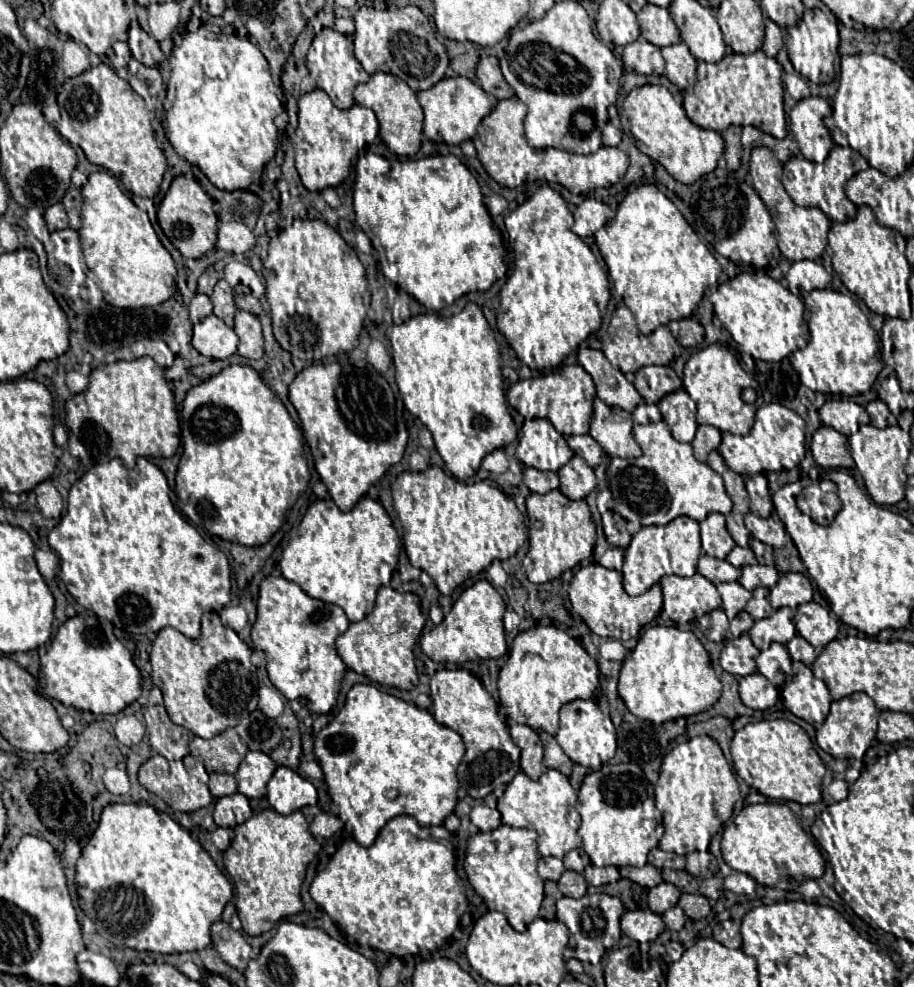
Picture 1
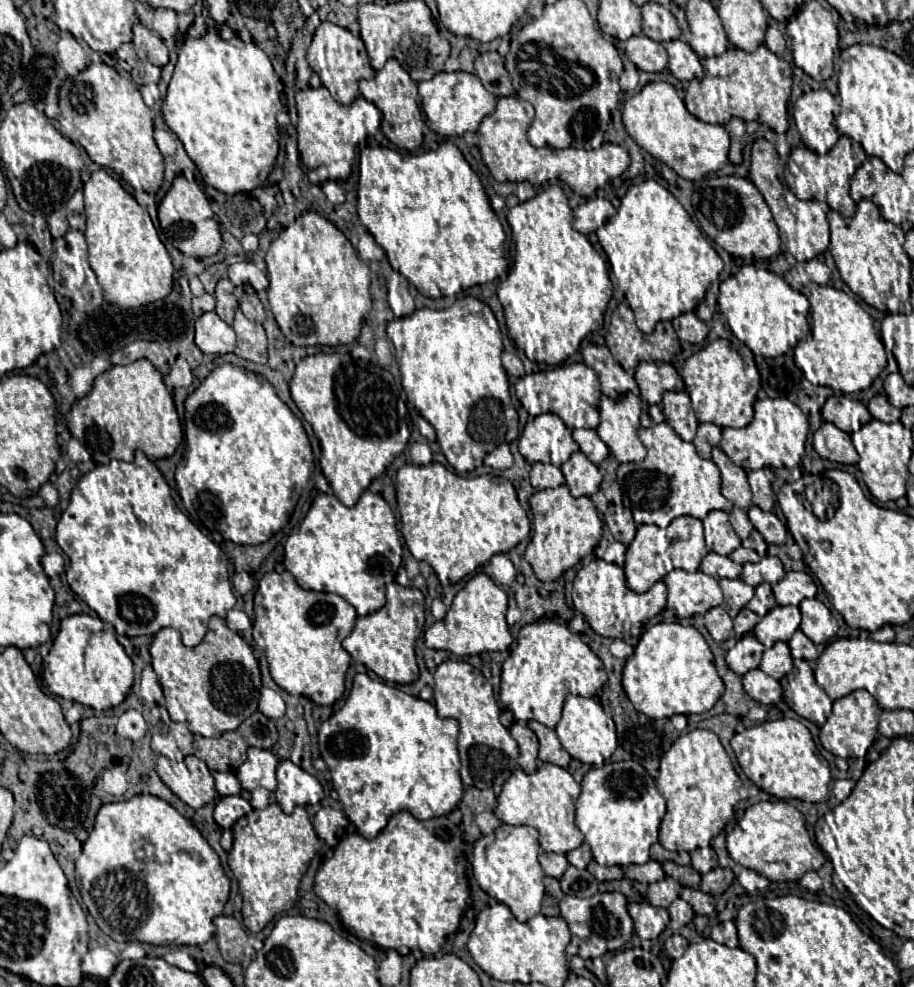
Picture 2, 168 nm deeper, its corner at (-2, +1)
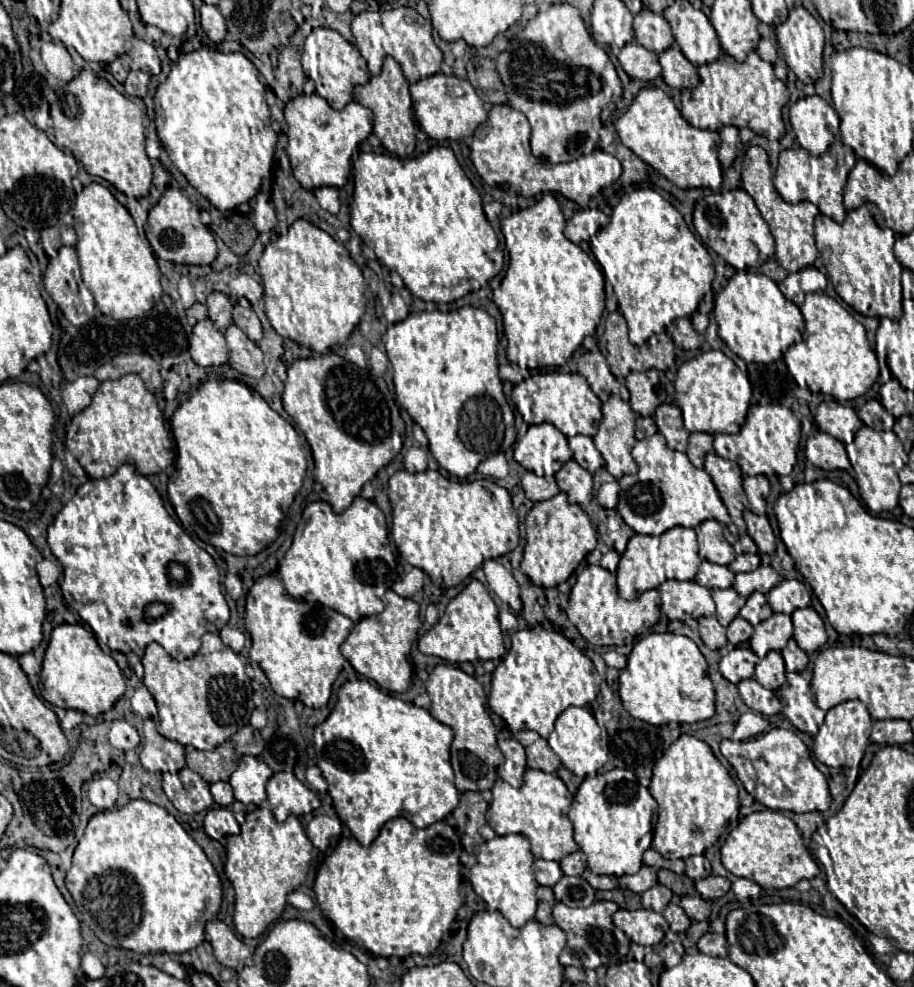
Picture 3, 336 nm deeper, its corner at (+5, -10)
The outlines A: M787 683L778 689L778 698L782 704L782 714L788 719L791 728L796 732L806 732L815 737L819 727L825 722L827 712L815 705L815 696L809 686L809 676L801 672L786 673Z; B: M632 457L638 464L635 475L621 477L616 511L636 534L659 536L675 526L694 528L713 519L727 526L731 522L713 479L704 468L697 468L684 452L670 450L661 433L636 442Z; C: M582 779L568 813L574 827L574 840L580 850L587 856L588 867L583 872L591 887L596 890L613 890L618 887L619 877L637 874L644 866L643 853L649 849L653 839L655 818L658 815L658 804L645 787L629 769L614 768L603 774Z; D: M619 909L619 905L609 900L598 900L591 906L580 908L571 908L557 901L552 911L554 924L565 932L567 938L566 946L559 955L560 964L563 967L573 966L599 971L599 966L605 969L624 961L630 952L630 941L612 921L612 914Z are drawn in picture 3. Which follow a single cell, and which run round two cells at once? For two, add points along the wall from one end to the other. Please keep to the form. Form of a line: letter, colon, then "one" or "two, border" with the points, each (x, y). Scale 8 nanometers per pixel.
A: one
B: one
C: two, border (587, 867), (597, 874), (609, 874), (618, 877)
D: one

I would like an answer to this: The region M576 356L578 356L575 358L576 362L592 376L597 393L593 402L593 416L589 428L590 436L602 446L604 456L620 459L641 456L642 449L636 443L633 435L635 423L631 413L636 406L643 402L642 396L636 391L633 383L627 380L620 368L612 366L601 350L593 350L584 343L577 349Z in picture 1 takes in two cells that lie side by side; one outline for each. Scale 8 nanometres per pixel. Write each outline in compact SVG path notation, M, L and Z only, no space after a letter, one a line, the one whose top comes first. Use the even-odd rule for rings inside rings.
M587 344L580 345L575 353L576 362L592 376L597 398L612 407L632 413L643 402L632 382L607 360L601 350L593 350Z
M597 397L589 433L603 448L604 456L630 459L641 456L642 449L633 435L632 414L619 407L608 406Z

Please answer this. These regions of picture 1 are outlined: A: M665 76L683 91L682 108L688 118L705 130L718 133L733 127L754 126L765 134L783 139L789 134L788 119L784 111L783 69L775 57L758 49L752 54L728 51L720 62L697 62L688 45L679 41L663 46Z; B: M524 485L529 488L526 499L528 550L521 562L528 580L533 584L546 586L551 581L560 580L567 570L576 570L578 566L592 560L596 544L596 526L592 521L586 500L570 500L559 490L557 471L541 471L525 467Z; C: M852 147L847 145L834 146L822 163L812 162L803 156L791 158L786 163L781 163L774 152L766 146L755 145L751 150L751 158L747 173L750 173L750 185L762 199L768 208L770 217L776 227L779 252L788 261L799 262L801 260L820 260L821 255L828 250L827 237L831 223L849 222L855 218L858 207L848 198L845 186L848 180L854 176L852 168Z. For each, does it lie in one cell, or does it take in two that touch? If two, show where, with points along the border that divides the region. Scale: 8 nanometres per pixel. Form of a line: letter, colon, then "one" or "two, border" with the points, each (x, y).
A: two, border (698, 62), (696, 64), (695, 82), (683, 91)
B: two, border (558, 489), (551, 489), (545, 493), (530, 492)
C: two, border (783, 163), (780, 181), (785, 192), (798, 205), (817, 207), (831, 222)

